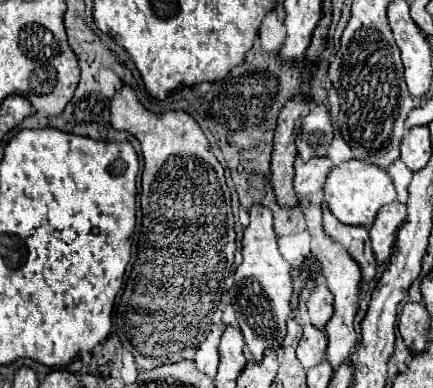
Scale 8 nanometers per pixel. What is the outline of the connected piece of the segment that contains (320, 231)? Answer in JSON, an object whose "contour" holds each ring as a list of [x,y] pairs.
{"contour":[[[302,203],[300,205],[308,231],[312,235],[312,255],[316,257],[316,261],[322,267],[322,275],[328,283],[328,289],[334,295],[334,317],[330,319],[330,323],[326,325],[326,333],[328,333],[328,349],[326,349],[326,359],[330,361],[330,365],[336,369],[340,367],[340,363],[350,359],[352,347],[356,345],[356,331],[354,331],[354,317],[358,313],[358,297],[360,297],[360,283],[362,283],[362,271],[358,267],[358,263],[350,257],[350,253],[344,251],[342,245],[338,245],[334,239],[330,239],[322,227],[322,209],[320,205],[314,203]]]}

